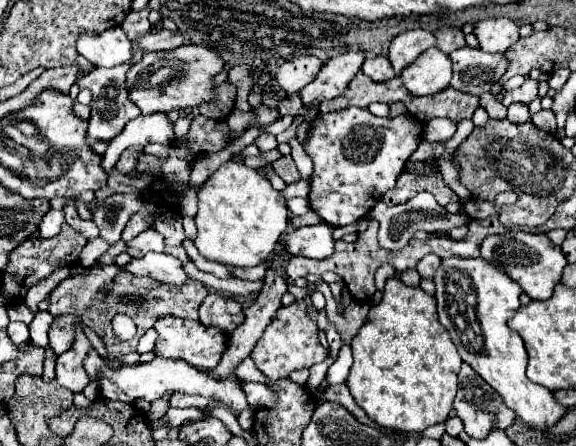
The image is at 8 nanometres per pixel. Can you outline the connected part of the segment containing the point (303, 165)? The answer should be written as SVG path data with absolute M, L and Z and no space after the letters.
M297 139L289 141L289 145L291 145L291 157L295 159L295 165L297 165L299 173L301 173L301 179L311 181L311 175L313 175L313 161L311 161L311 157L303 151L303 147L301 147L301 143Z

